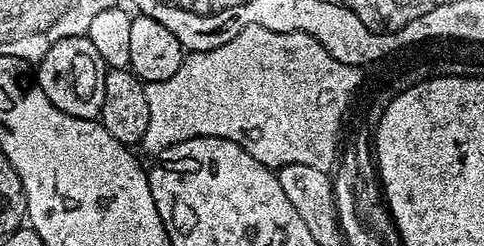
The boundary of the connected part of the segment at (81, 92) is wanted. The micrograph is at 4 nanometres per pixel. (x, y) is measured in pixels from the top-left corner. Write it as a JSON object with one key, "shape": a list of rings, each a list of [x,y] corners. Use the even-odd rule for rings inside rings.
{"shape":[[[87,36],[62,38],[58,42],[54,42],[54,46],[50,46],[50,50],[46,50],[46,54],[38,62],[37,68],[40,69],[34,72],[34,79],[46,94],[46,98],[50,98],[50,102],[54,106],[58,106],[58,110],[87,120],[95,120],[99,117],[102,98],[104,97],[106,65],[102,54],[98,54],[98,50],[94,50],[94,42],[90,42]]]}

